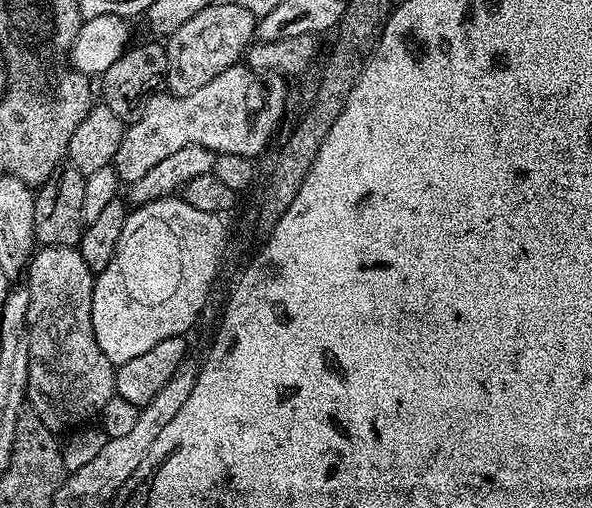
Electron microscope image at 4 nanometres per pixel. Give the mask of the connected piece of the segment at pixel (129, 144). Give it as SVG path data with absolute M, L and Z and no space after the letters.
M239 63L228 67L228 71L220 71L212 83L204 83L200 91L192 91L187 97L176 97L166 91L153 94L136 119L125 126L122 142L112 162L114 170L118 172L119 182L129 183L142 178L146 172L152 171L152 167L156 167L156 163L160 163L160 159L168 159L168 155L189 145L211 149L216 155L231 153L257 158L257 153L262 153L269 147L270 140L274 137L274 128L281 123L282 116L286 113L286 81L285 76L255 73L245 64Z

